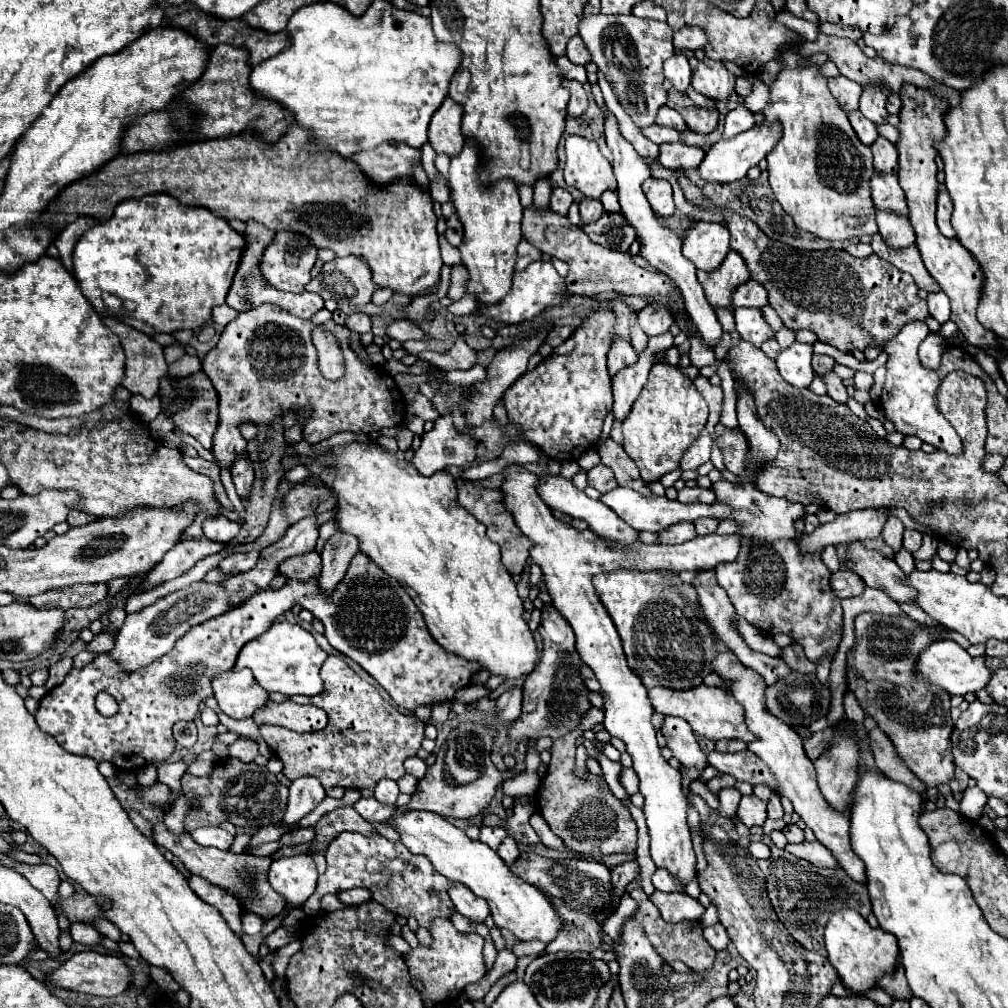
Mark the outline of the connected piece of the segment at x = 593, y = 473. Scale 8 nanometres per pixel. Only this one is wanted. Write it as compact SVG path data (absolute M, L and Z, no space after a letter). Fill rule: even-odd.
M599 463L591 471L587 471L587 481L591 487L595 487L601 493L607 493L617 487L617 479L615 479L613 471L603 463Z

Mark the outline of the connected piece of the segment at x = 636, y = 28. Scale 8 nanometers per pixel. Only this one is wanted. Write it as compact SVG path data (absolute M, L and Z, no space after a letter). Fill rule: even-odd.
M583 15L579 21L579 35L591 53L593 63L603 71L613 87L615 97L625 107L637 127L655 123L657 109L667 103L663 89L663 61L673 55L673 29L667 23L653 19L639 19L635 15ZM671 47L671 53L667 53Z

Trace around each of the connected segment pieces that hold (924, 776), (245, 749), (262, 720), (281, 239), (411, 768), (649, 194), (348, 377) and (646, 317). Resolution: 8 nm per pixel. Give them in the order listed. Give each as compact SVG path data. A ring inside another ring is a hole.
M861 613L855 617L857 639L847 655L849 689L859 703L865 703L865 699L877 699L869 715L877 721L879 729L891 737L901 759L913 769L925 787L947 785L955 777L951 755L953 721L949 715L951 695L937 691L937 687L925 687L925 683L913 679L913 659L917 659L921 647L927 647L933 641L931 635L935 631L945 631L945 627L929 629L911 617ZM881 691L885 691L885 699L881 699Z
M239 737L235 743L231 743L229 747L229 757L237 757L237 759L241 759L243 763L251 763L253 759L255 759L255 755L259 753L257 751L257 743L253 743L253 741L249 741L249 739L243 739L243 737Z
M269 701L265 707L259 707L257 713L253 713L253 721L257 727L279 725L297 733L309 733L321 731L327 725L327 715L315 705L297 705L293 701Z
M279 231L261 257L261 273L281 289L301 293L311 279L311 269L317 261L313 243L295 231Z
M411 757L411 759L405 761L405 769L407 769L407 773L411 773L413 777L423 779L425 773L427 773L427 763L425 763L423 759L419 759L419 757Z
M649 177L643 183L643 191L647 201L651 203L653 211L661 217L671 217L675 213L675 205L673 205L673 191L671 191L671 183L663 181L663 179L655 179Z
M271 303L239 313L225 327L217 347L205 355L203 371L213 379L219 393L219 427L213 435L213 455L225 467L231 467L233 459L247 447L239 431L239 425L247 421L273 423L285 413L295 413L297 419L303 419L305 409L311 407L311 415L305 417L303 427L307 443L319 443L339 431L371 433L403 423L405 403L393 377L381 375L379 369L365 364L349 349L347 327L329 319L321 329L337 335L345 357L345 375L337 381L329 381L321 373L311 373L311 369L317 371L317 353L311 341L313 321L293 317Z
M645 307L639 311L639 325L647 335L661 335L665 333L673 323L673 317L665 307Z

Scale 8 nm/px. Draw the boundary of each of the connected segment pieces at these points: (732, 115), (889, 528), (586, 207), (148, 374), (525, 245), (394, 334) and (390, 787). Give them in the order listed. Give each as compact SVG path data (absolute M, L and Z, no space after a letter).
M739 105L739 107L735 107L735 109L731 109L731 111L727 113L727 121L725 121L725 125L723 125L721 139L733 139L735 135L751 129L753 125L755 125L753 113L751 113L747 107Z
M889 517L887 523L885 523L885 527L883 527L883 539L885 539L885 543L889 543L895 551L899 551L899 549L901 549L903 531L905 531L905 527L903 527L901 519Z
M583 197L581 201L577 201L579 211L581 211L581 219L585 221L597 221L603 213L603 205L599 199L591 199L591 197Z
M105 317L103 323L117 333L127 355L123 387L131 393L139 393L147 399L159 391L159 375L167 373L167 361L163 357L163 347L149 335L125 325L115 317Z
M523 237L521 243L519 243L519 247L517 247L517 265L515 265L515 269L525 269L529 263L541 259L541 255L543 255L543 253L541 253L537 247L533 247L533 245Z
M399 319L399 321L393 321L387 325L387 335L391 339L397 339L397 341L409 341L409 339L429 339L417 325L413 323L405 323L405 319Z
M381 779L375 785L375 799L383 805L395 805L397 795L399 795L399 787L393 779Z

